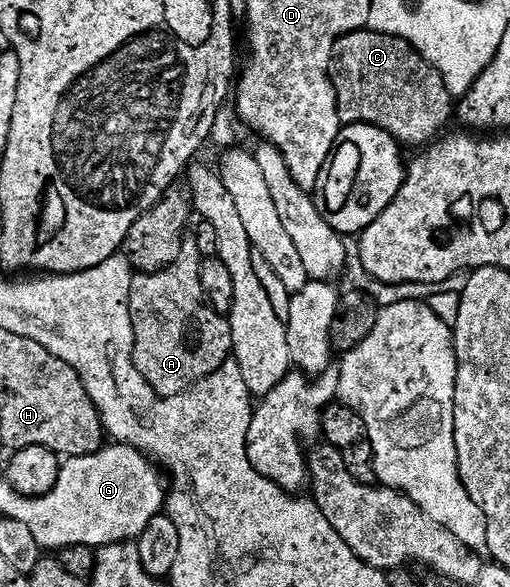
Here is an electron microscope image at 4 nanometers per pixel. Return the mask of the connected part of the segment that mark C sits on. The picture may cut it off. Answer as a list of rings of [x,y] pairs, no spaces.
[[[370,28],[348,33],[334,43],[330,72],[332,86],[336,88],[341,126],[373,125],[396,138],[401,146],[424,147],[441,132],[439,129],[454,117],[454,99],[446,87],[443,75],[410,42],[401,37],[376,33]]]

